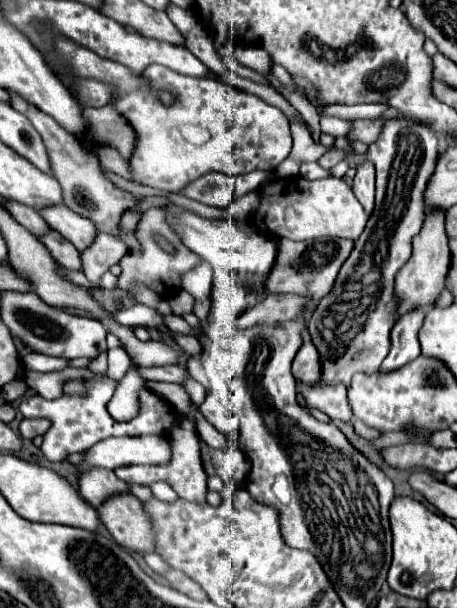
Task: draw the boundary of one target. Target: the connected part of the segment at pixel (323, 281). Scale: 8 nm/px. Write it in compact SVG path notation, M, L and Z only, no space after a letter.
M279 237L279 241L275 241L275 245L279 247L279 257L275 257L271 275L267 277L267 281L263 285L263 295L293 293L293 295L309 297L309 303L305 305L305 309L315 307L317 301L321 301L321 297L325 297L331 291L343 261L349 257L349 253L353 249L353 241L331 239L331 237L321 237L321 239L311 239L311 241L287 241L287 239Z

